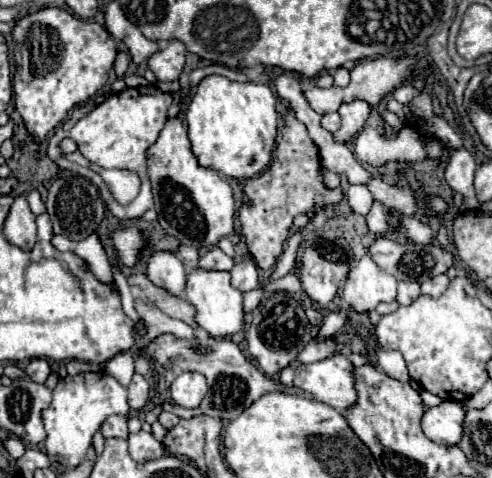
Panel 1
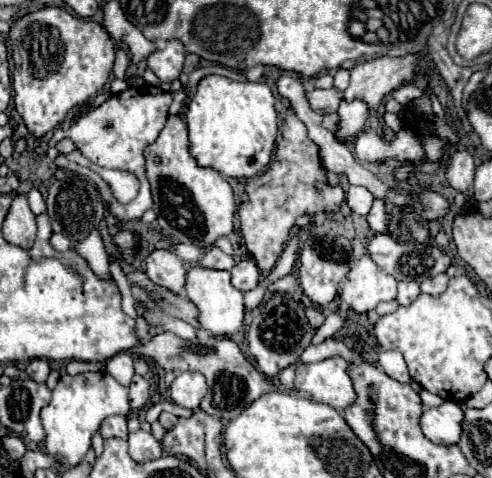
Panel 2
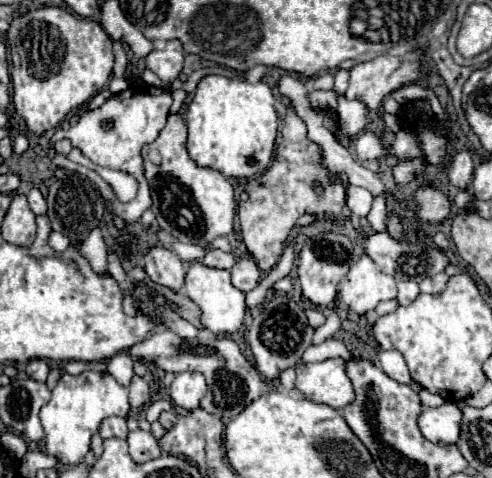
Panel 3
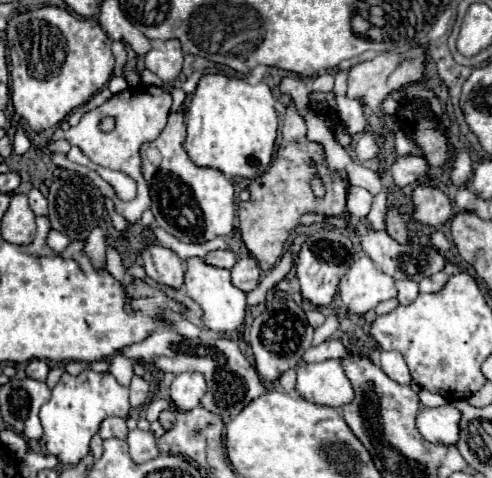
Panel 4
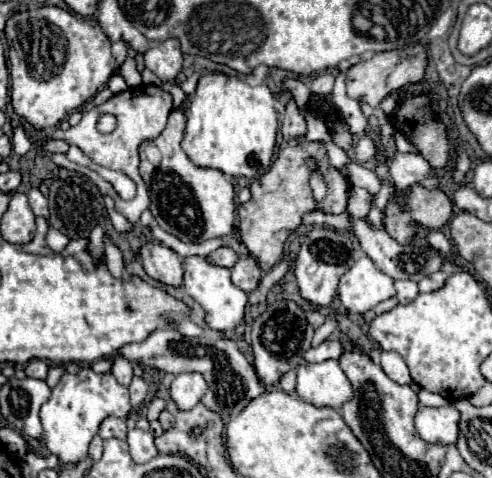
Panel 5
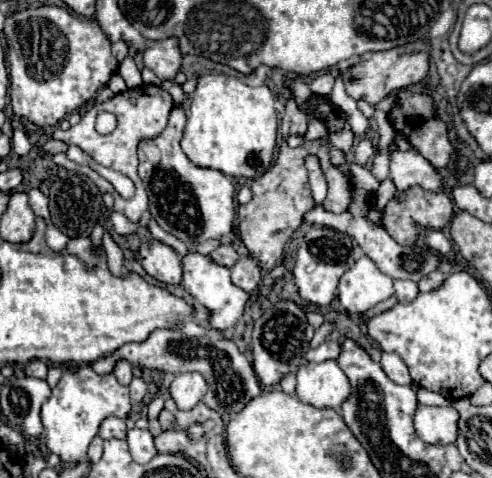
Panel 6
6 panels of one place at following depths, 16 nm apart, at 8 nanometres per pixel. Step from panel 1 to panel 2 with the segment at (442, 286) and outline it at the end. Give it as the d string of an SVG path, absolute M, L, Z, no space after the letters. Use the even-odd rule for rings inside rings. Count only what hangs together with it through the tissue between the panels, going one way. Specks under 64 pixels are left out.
M440 274L440 276L434 276L434 278L428 278L420 284L422 292L424 294L430 294L430 296L440 296L448 286L448 276L446 274Z

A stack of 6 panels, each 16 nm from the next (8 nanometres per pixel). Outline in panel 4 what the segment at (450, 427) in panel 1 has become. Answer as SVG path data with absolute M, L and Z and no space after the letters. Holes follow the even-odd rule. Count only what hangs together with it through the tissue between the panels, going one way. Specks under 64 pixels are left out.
M448 402L440 408L422 408L416 424L420 434L434 444L456 444L460 434L460 410Z

